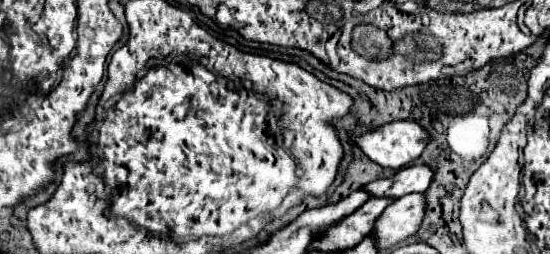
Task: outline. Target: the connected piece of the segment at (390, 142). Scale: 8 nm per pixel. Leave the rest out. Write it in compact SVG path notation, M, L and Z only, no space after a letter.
M396 121L354 137L354 141L374 163L388 169L400 169L420 157L430 135L420 123Z

